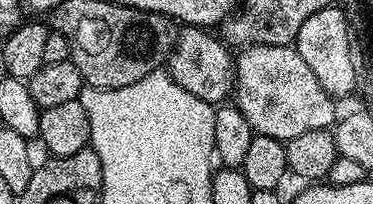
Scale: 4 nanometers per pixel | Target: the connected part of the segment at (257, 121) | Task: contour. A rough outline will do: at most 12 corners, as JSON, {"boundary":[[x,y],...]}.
{"boundary":[[295,46],[235,56],[234,105],[287,141],[329,130],[337,100]]}

